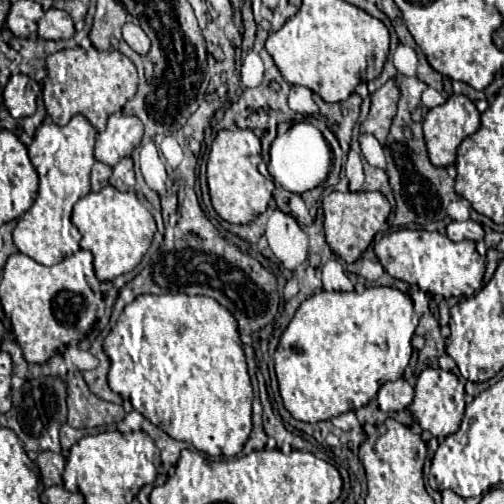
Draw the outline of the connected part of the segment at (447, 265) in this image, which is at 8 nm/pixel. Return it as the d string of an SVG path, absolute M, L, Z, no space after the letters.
M398 230L386 234L374 244L374 252L390 276L408 284L416 284L420 290L428 294L440 294L444 298L472 296L476 290L480 290L486 270L486 258L476 252L476 244L472 240L452 242L440 232L428 230Z

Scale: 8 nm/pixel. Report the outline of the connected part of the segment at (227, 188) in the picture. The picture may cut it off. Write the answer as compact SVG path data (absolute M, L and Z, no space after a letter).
M238 128L238 130L220 130L216 134L208 154L206 176L208 176L212 206L226 222L248 224L268 208L274 182L258 172L260 162L262 162L261 140L252 130Z

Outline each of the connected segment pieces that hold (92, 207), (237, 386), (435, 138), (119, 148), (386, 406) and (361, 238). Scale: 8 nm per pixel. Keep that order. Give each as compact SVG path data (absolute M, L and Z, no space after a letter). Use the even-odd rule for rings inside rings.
M114 186L82 196L74 204L72 222L82 234L80 246L94 254L94 270L100 282L114 280L116 276L134 270L148 252L152 236L156 234L156 222L138 196L134 192L118 192Z
M144 294L130 302L118 324L104 340L104 350L112 362L108 384L112 392L128 398L154 426L162 428L174 440L192 444L196 450L214 458L236 456L252 430L252 384L238 336L234 316L210 296L188 294Z
M450 96L444 104L430 108L424 118L424 138L426 138L430 162L440 168L454 164L456 148L464 138L474 134L478 128L480 128L480 112L476 110L474 102L466 96Z
M122 112L112 114L108 118L106 130L100 132L96 138L96 160L108 166L116 166L118 160L132 154L132 150L140 144L142 134L142 122L136 116L128 116Z
M398 378L382 384L376 402L382 412L396 412L408 408L412 404L412 398L414 398L414 388L404 378Z
M332 192L322 202L324 208L324 230L326 240L332 252L344 262L352 264L360 258L360 254L370 246L376 232L384 226L392 206L382 192Z

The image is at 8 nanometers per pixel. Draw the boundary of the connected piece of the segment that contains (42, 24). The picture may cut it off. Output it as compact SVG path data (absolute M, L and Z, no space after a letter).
M50 8L42 20L38 20L38 36L44 40L66 40L74 36L74 22L68 12Z

